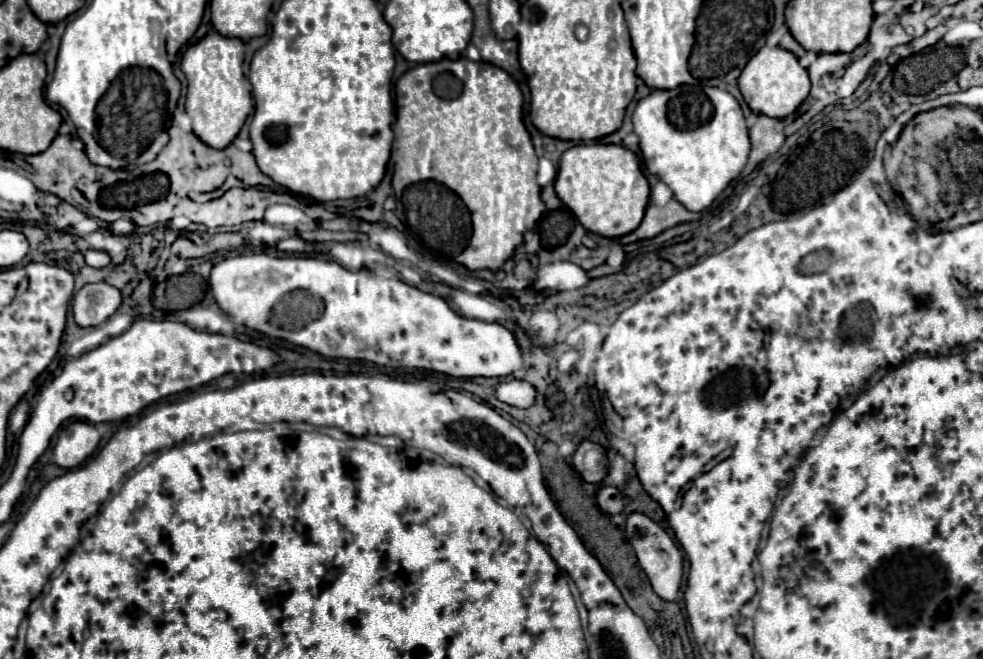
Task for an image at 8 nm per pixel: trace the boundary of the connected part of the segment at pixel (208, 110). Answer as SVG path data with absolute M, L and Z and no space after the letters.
M218 31L208 33L182 55L182 73L188 81L186 113L192 119L194 135L214 149L228 147L254 109L252 87L244 75L244 41L222 37Z

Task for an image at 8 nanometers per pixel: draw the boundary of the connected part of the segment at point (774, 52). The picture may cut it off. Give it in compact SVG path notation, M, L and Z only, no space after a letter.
M762 47L750 63L744 67L740 79L738 79L740 93L748 107L754 113L762 113L766 117L782 119L790 113L794 113L800 103L808 97L810 93L810 79L804 67L800 67L798 59L794 53L782 49L782 47Z

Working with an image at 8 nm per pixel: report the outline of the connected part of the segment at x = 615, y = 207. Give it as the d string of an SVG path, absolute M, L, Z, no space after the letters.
M580 143L564 151L554 189L560 201L584 225L584 229L612 239L628 235L640 225L650 193L636 155L622 145L602 143Z

